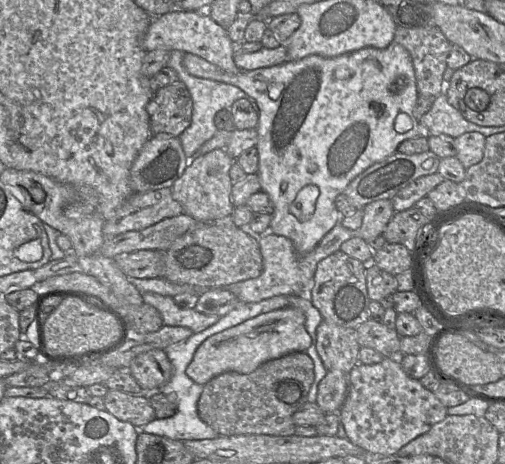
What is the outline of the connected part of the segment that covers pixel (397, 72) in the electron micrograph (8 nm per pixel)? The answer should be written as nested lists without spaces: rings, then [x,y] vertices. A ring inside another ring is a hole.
[[[395,41],[384,49],[366,47],[333,58],[309,55],[297,61],[237,74],[226,72],[188,52],[184,53],[182,64],[194,77],[234,85],[248,97],[255,99],[259,107],[256,145],[259,166],[258,172],[252,174],[258,174],[261,190],[266,192],[273,202],[269,231],[290,239],[299,254],[312,251],[341,221],[342,215],[335,206],[335,199],[355,177],[397,152],[403,141],[426,135],[422,124],[414,116],[419,93],[413,62],[409,52]],[[373,103],[380,107],[379,111],[376,111]],[[306,185],[316,185],[319,188],[319,196],[311,218],[302,220],[295,200],[299,191]]]

